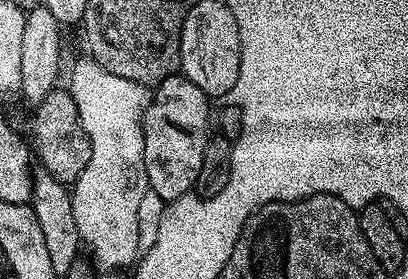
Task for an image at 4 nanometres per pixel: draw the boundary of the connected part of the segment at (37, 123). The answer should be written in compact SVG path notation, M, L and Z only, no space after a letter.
M57 87L37 103L32 111L34 113L29 121L27 141L36 160L37 157L41 160L40 168L49 172L56 181L64 183L76 181L83 167L87 167L87 159L91 159L91 147L81 126L75 99L64 88Z

